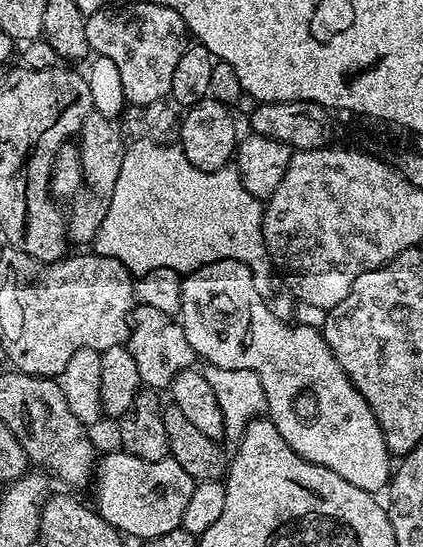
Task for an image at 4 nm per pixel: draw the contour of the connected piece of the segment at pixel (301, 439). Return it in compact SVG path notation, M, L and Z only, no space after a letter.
M221 260L190 271L183 278L181 321L185 340L189 340L196 355L208 366L251 370L258 374L271 423L277 432L281 432L281 436L285 436L285 444L289 444L293 452L297 452L307 462L329 468L329 472L337 472L337 476L349 480L349 484L357 484L357 488L368 490L370 494L378 495L379 490L386 491L393 473L393 455L385 444L377 416L373 416L373 408L369 408L365 396L357 392L337 362L337 356L323 338L322 329L286 326L279 322L278 316L263 303L251 273L252 267L244 262Z

